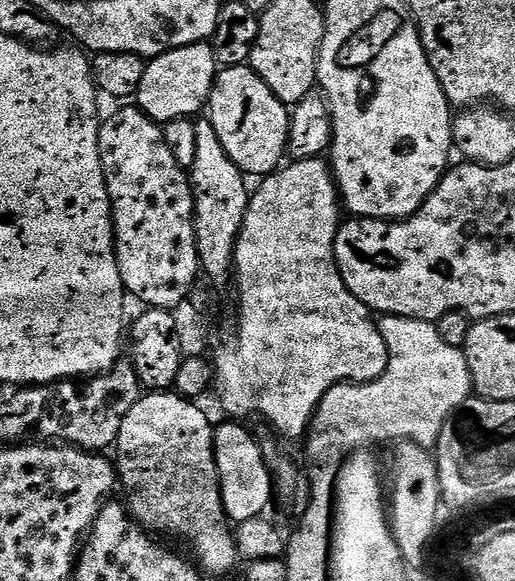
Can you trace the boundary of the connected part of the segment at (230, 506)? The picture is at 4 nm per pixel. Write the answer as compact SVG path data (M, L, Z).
M225 422L229 424L216 425L213 434L213 453L215 454L215 462L217 463L217 477L221 483L221 501L225 507L225 515L229 517L234 525L241 525L247 522L248 519L264 517L266 515L265 507L275 500L273 491L273 476L267 470L267 466L263 462L263 454L258 437L253 437L247 429L244 428L244 423L241 422Z

